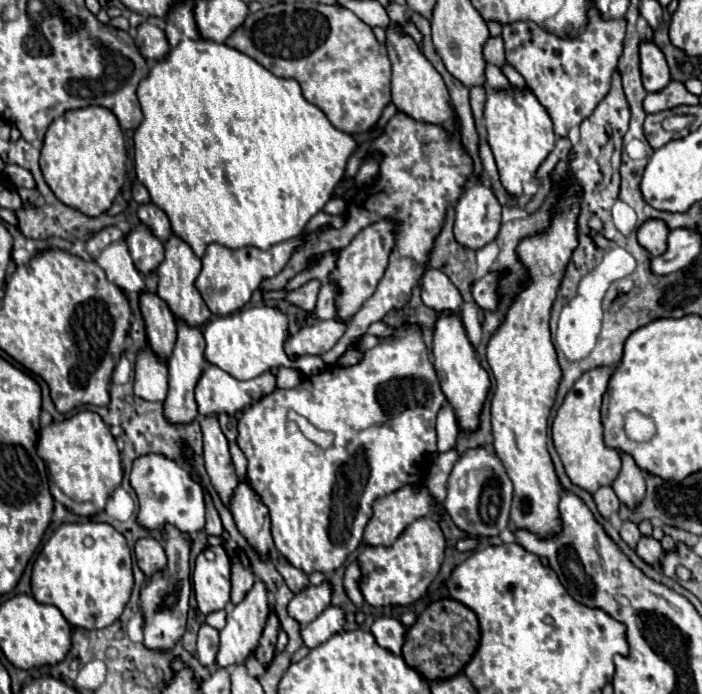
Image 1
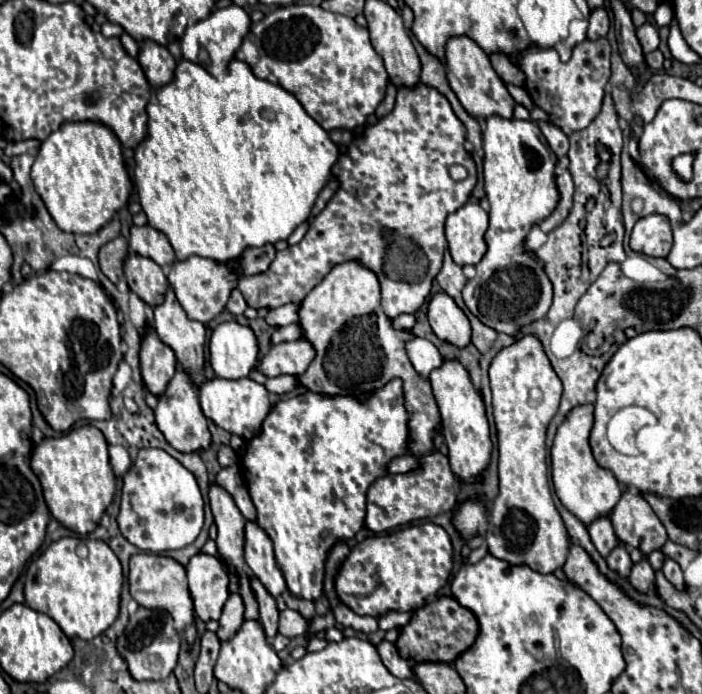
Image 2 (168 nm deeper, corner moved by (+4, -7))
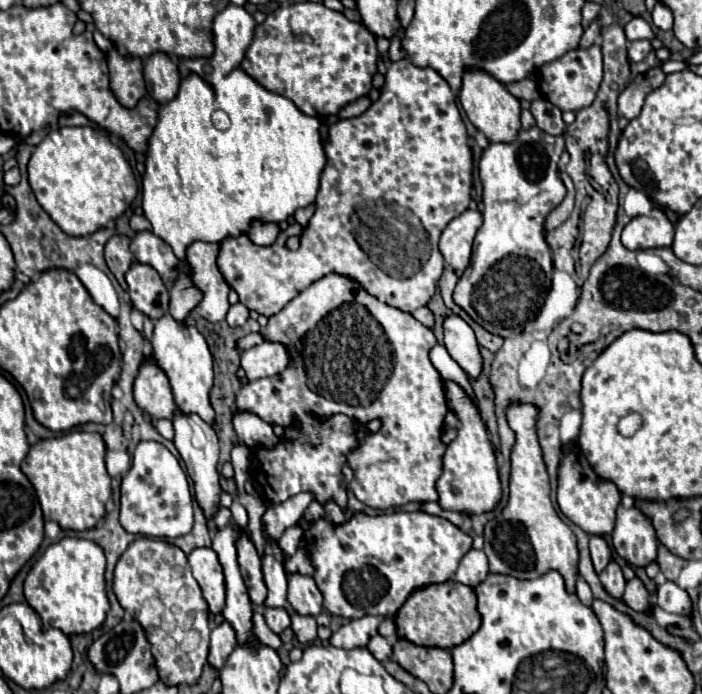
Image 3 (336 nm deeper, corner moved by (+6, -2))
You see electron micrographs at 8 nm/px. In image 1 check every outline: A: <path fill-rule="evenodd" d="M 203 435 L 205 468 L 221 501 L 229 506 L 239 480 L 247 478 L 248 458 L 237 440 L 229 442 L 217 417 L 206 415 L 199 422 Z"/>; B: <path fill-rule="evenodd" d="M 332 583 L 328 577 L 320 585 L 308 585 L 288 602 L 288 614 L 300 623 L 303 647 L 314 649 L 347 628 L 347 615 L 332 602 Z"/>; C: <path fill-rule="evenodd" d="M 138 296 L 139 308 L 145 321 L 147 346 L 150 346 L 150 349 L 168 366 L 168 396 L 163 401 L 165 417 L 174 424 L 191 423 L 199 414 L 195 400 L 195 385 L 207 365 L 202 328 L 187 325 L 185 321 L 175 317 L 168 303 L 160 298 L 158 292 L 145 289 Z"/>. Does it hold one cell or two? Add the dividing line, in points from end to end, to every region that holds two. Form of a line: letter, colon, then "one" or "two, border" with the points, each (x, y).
A: two, border (229, 442), (228, 449), (231, 463), (239, 479)
B: two, border (331, 604), (306, 624), (301, 625)
C: two, border (177, 318), (175, 320), (175, 343), (166, 361)

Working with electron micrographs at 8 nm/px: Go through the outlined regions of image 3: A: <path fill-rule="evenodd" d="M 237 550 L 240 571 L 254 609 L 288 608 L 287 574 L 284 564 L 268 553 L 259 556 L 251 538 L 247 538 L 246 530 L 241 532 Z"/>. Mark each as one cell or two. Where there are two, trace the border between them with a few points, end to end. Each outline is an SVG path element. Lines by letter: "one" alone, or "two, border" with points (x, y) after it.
A: two, border (260, 556), (260, 569), (267, 589), (265, 606)

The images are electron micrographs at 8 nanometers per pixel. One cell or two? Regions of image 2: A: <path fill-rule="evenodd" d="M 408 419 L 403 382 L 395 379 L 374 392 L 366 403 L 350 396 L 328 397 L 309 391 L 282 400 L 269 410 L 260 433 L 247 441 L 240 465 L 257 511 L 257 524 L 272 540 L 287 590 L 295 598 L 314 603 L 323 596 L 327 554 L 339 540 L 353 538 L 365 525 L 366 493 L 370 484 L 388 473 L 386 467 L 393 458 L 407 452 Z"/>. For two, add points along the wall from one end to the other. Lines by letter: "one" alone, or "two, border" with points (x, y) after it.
A: one

